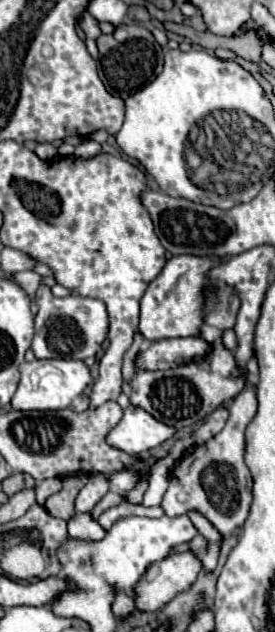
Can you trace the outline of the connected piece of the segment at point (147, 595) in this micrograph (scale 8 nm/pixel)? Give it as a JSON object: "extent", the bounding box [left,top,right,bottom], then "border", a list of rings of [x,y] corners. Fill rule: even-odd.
{"extent":[136,552,202,612],"border":[[[174,552],[152,564],[136,584],[136,608],[156,612],[162,610],[176,594],[186,592],[202,572],[202,562],[194,552]]]}

